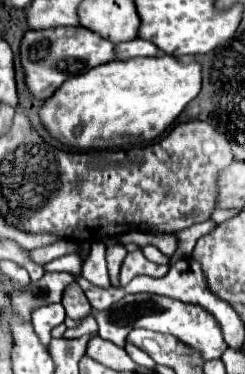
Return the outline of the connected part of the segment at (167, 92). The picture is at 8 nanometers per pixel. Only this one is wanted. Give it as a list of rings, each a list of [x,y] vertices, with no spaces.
[[[154,56],[154,58],[132,58],[132,60],[112,60],[86,74],[66,80],[50,98],[46,98],[38,110],[42,126],[48,134],[64,146],[80,150],[104,150],[114,146],[116,136],[144,136],[144,140],[158,138],[184,110],[184,106],[198,94],[202,84],[200,64],[180,64],[174,56]]]

